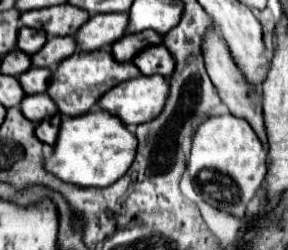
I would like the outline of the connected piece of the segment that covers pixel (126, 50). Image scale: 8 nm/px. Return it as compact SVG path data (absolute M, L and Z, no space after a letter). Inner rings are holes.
M145 30L145 34L125 34L119 42L113 44L111 52L117 62L131 62L137 52L141 52L145 46L161 44L161 34L153 34L153 30Z

